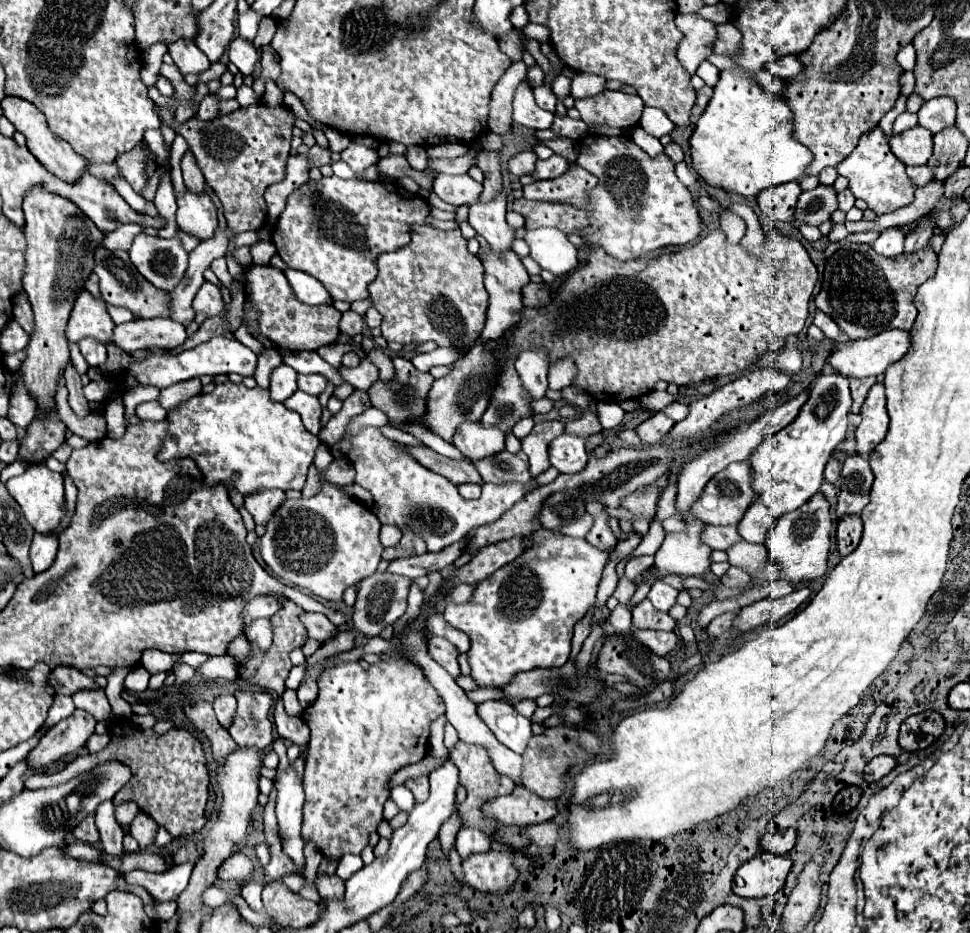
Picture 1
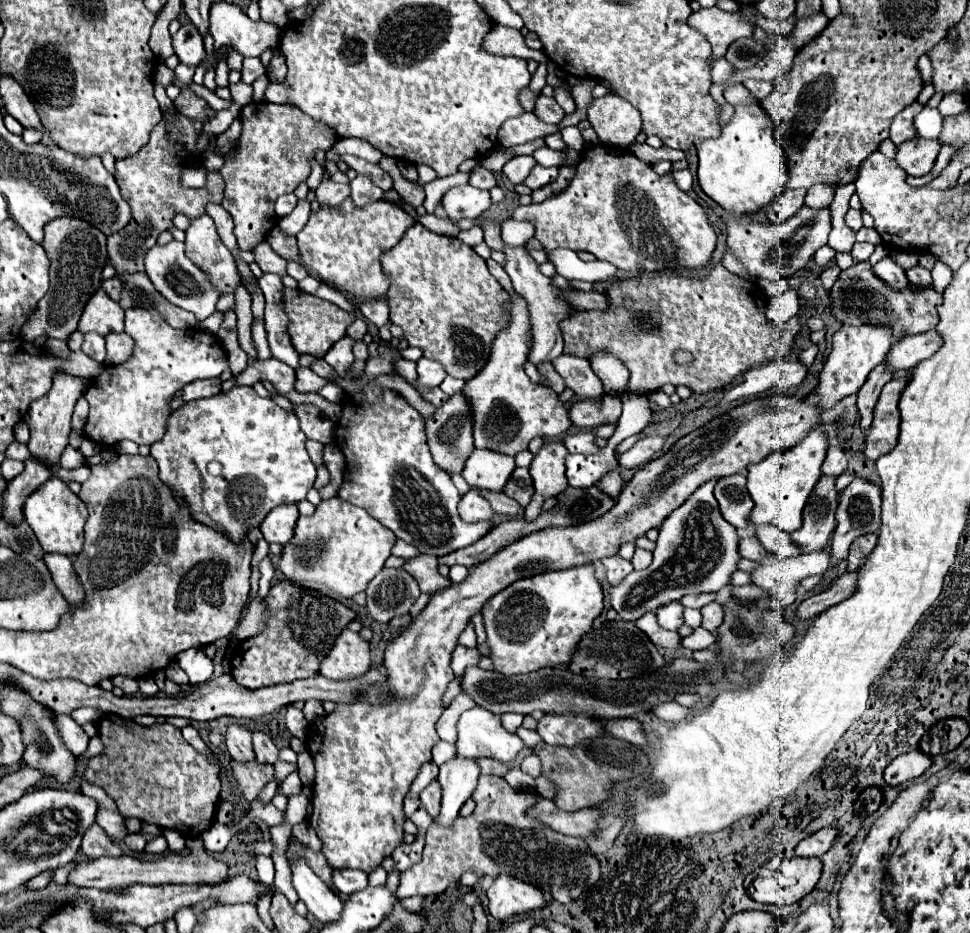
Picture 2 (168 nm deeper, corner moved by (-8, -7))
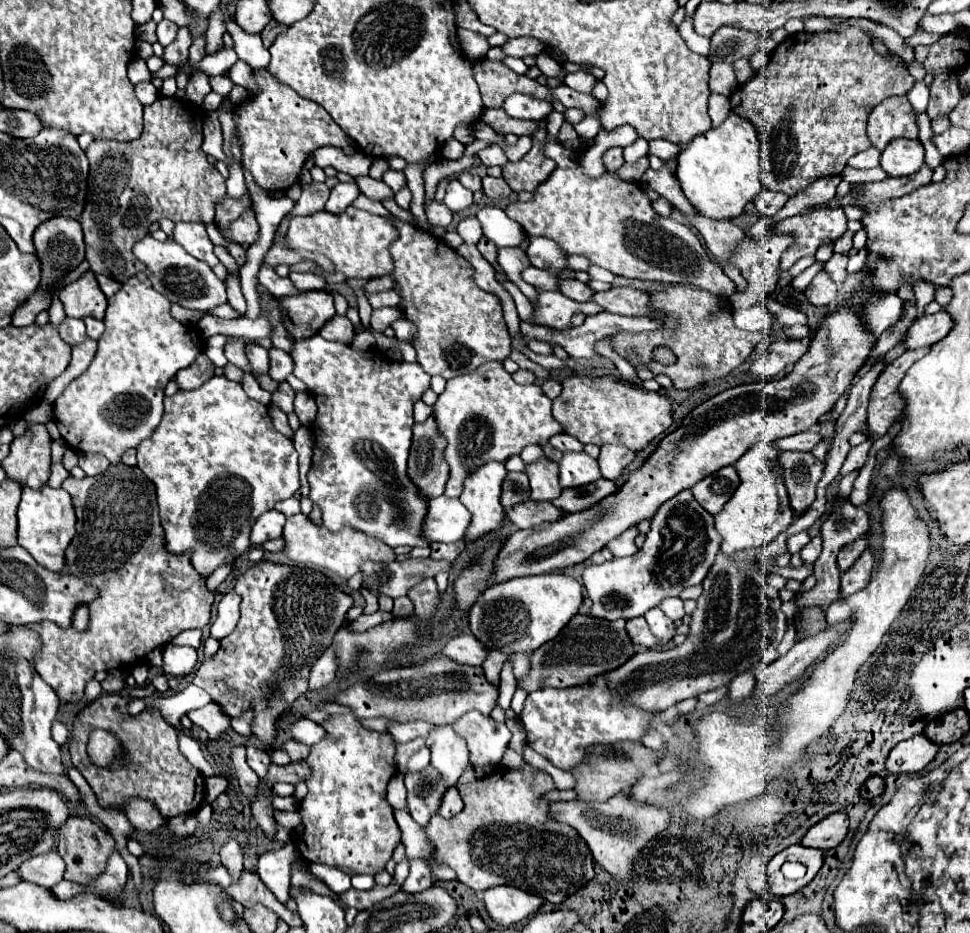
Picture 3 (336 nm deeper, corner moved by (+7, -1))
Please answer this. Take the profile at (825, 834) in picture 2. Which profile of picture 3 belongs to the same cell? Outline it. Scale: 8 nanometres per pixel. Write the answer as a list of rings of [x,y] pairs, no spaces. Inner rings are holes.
[[[835,812],[825,820],[817,822],[813,828],[809,828],[801,844],[819,850],[831,850],[845,840],[847,832],[849,832],[849,816],[845,812]]]

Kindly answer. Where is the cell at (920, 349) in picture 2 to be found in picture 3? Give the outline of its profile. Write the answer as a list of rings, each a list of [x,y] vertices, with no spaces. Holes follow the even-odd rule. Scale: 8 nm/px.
[[[941,310],[933,316],[923,316],[923,318],[915,320],[913,326],[909,326],[909,330],[907,330],[907,338],[905,338],[907,350],[925,348],[925,346],[935,344],[941,338],[945,338],[951,328],[953,328],[953,318],[947,310]]]

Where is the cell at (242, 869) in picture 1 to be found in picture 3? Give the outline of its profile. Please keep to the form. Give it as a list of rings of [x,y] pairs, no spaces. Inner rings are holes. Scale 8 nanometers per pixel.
[[[49,850],[45,854],[33,856],[27,862],[23,862],[17,868],[17,872],[19,872],[21,882],[33,882],[37,886],[49,888],[49,886],[63,880],[65,862],[61,862],[61,858],[55,850]]]

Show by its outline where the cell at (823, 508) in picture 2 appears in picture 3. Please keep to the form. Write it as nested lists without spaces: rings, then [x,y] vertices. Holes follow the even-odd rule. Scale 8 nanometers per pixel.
[[[783,452],[777,456],[777,462],[783,468],[791,508],[795,514],[799,514],[815,498],[815,486],[821,478],[823,462],[811,452]]]

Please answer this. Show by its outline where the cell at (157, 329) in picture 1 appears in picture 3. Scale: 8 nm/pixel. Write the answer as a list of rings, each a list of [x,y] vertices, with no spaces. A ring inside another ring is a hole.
[[[85,318],[85,326],[87,326],[87,336],[89,338],[93,338],[93,340],[99,340],[99,336],[103,334],[103,330],[105,330],[105,326],[103,326],[103,322],[101,320],[95,320],[95,318]]]

